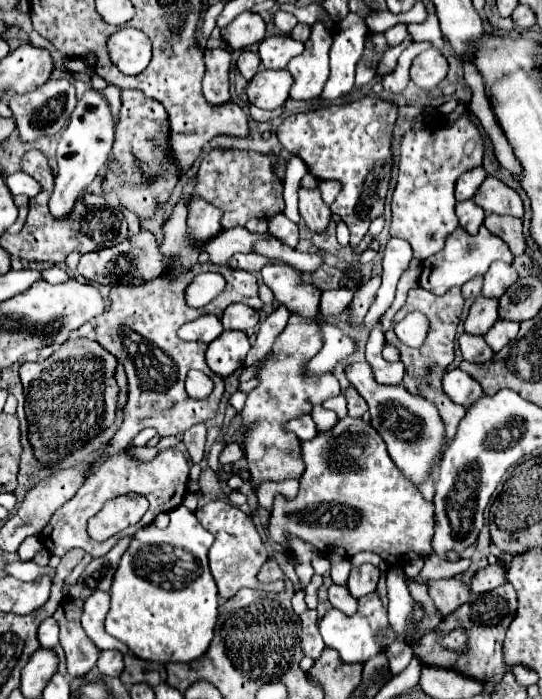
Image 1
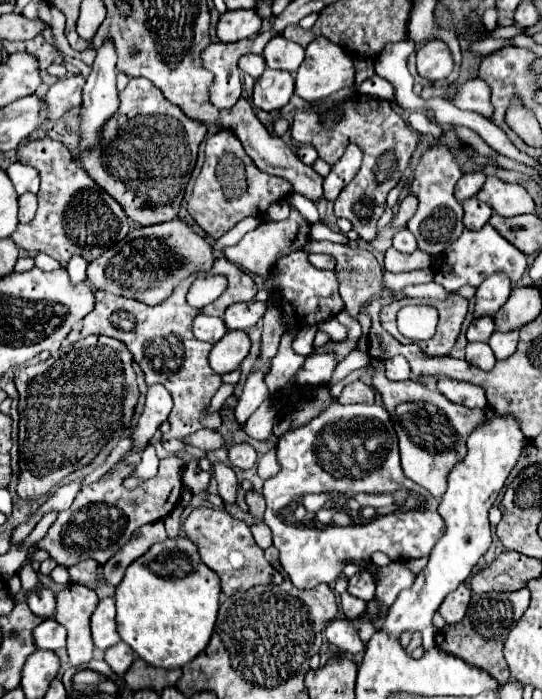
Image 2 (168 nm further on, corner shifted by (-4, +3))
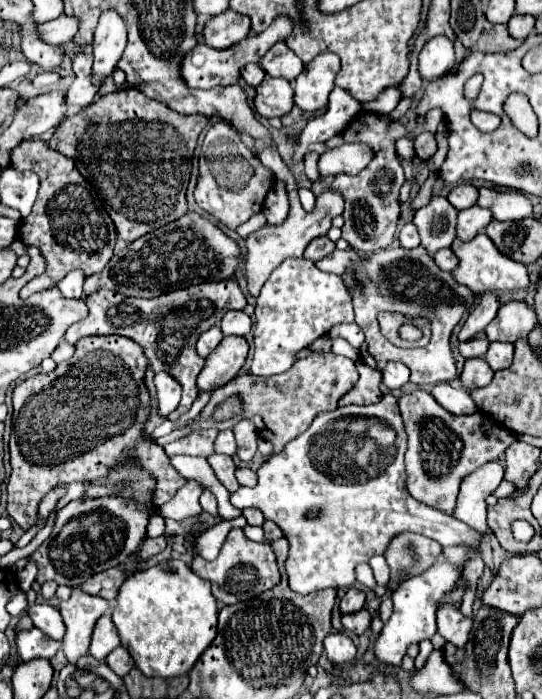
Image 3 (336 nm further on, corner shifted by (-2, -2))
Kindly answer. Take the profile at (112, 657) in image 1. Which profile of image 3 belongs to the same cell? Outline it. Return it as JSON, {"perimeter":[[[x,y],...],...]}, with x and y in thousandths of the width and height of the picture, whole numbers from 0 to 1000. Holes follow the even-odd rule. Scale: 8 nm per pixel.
{"perimeter":[[[218,923],[218,926],[196,940],[196,948],[199,948],[199,954],[203,954],[214,966],[221,966],[221,969],[236,966],[240,957],[247,954],[247,943],[240,940],[240,934],[236,934],[225,923]]]}

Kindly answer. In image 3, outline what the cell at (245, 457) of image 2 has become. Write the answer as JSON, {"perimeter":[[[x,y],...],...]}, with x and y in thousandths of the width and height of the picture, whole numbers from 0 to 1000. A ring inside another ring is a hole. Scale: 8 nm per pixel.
{"perimeter":[[[446,599],[435,611],[432,611],[432,622],[435,622],[435,631],[439,631],[439,654],[446,660],[461,660],[472,648],[472,634],[476,634],[476,619],[472,619],[472,611],[458,602],[458,599]]]}

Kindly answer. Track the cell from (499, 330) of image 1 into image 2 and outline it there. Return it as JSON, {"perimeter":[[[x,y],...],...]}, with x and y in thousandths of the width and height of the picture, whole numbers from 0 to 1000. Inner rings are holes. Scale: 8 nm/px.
{"perimeter":[[[911,472],[904,486],[900,486],[904,498],[911,501],[911,509],[919,515],[926,512],[937,512],[948,506],[952,501],[952,492],[956,492],[956,472],[945,472],[945,475],[923,475],[923,472]]]}

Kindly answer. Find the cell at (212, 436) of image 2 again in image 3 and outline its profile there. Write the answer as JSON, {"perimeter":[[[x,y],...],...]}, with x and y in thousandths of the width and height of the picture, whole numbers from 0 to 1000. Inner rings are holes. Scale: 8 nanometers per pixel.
{"perimeter":[[[424,614],[406,617],[406,622],[399,625],[399,637],[395,637],[399,648],[417,648],[417,651],[432,651],[435,648],[435,628],[432,619]]]}

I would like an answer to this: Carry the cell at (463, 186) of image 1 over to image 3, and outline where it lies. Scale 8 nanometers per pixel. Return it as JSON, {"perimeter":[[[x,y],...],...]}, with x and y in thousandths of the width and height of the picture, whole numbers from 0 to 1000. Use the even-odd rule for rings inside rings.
{"perimeter":[[[863,262],[841,265],[841,268],[830,273],[830,279],[827,279],[827,288],[830,288],[845,302],[878,293],[878,285],[882,285],[882,270],[878,270],[875,265],[863,265]]]}

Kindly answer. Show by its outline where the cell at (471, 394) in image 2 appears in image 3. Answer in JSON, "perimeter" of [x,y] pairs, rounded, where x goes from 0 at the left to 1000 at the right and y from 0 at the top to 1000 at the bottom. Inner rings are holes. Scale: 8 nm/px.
{"perimeter":[[[808,548],[797,554],[797,568],[830,591],[838,594],[860,594],[860,591],[878,591],[878,577],[871,574],[867,562],[845,551],[834,548]]]}

